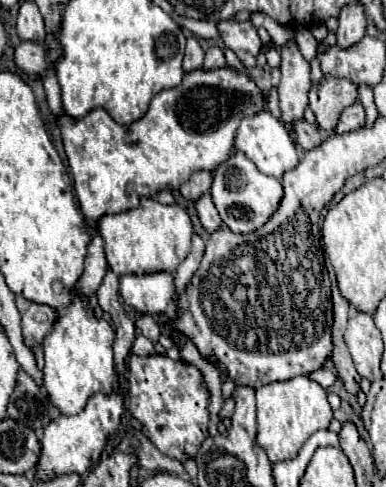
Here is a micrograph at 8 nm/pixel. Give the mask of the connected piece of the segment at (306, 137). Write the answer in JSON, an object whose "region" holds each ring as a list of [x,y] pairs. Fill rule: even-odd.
{"region":[[[300,118],[298,122],[294,122],[294,132],[296,132],[298,146],[302,150],[312,150],[314,146],[318,146],[322,142],[322,136],[320,136],[318,128],[312,126],[312,124],[308,124],[304,118]]]}

